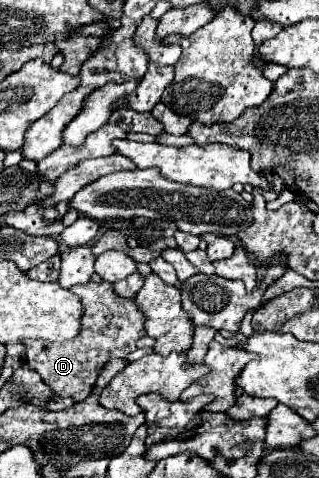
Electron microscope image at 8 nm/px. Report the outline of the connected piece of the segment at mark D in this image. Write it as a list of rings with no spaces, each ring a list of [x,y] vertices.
[[[87,282],[71,288],[81,304],[83,304],[83,316],[81,316],[81,330],[73,338],[73,342],[45,342],[45,340],[27,340],[27,366],[35,372],[39,372],[41,380],[55,392],[59,398],[73,398],[75,402],[85,400],[91,394],[91,386],[95,384],[95,378],[99,376],[99,370],[105,366],[105,362],[113,356],[125,358],[129,356],[137,346],[135,342],[145,336],[141,312],[137,310],[133,298],[121,298],[113,292],[109,282]]]

